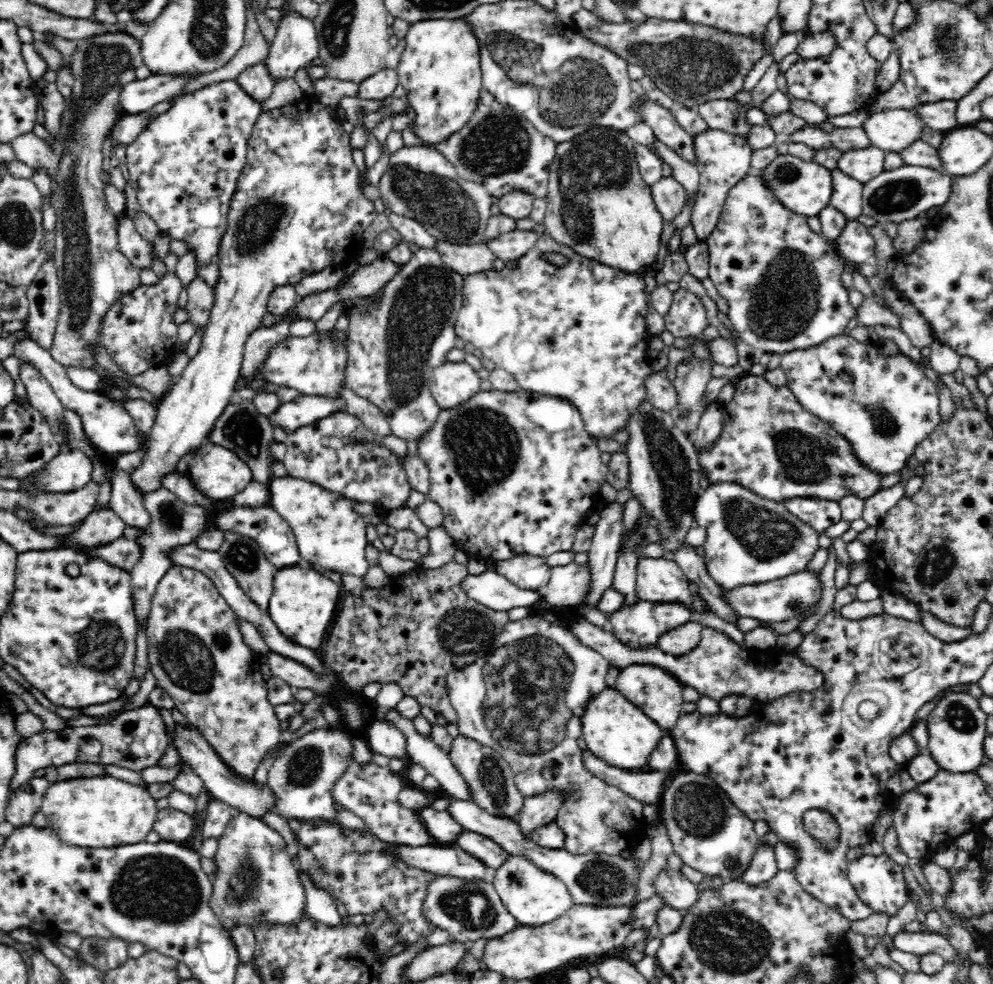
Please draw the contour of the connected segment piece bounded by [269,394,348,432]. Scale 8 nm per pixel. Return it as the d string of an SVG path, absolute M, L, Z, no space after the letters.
M300 394L294 402L280 405L278 412L270 416L270 422L288 432L302 428L318 420L332 416L334 412L346 412L346 401L339 396L318 396Z

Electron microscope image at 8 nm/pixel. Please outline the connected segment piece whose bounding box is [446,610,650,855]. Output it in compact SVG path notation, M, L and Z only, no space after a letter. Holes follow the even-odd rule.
M548 610L531 612L522 620L509 621L496 635L489 655L452 671L446 678L451 705L458 713L455 723L459 734L500 752L502 760L513 769L515 784L524 798L546 790L575 790L555 816L555 823L565 834L563 848L573 855L619 855L622 850L634 850L642 838L647 837L650 825L642 816L643 803L586 771L577 748L576 739L581 736L580 716L586 704L607 688L605 678L610 667L609 661L600 653L579 642L558 610ZM554 762L557 767L549 769Z

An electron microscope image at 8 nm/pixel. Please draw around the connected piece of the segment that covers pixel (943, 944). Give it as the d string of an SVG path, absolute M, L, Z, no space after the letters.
M902 928L893 936L893 940L896 950L906 954L920 956L934 952L942 956L946 963L954 963L958 960L956 950L939 932L932 934L907 932Z

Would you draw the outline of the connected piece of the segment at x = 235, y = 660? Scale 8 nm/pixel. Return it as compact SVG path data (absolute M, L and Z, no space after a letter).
M174 565L170 570L160 579L157 584L156 592L151 600L151 608L149 616L147 617L146 636L148 639L148 653L147 660L149 662L150 670L156 677L157 686L164 688L164 691L171 696L174 701L175 708L177 708L194 726L197 726L198 730L204 735L204 738L212 745L212 748L222 757L222 760L242 778L246 780L252 780L254 778L254 772L260 764L260 760L264 754L274 748L276 744L282 742L280 721L274 713L274 705L270 704L266 697L267 682L262 677L262 671L260 671L259 663L266 661L265 655L258 655L242 641L242 635L238 628L239 616L232 610L232 607L222 598L222 595L218 592L216 585L206 577L206 575L193 568L186 568L180 565Z

